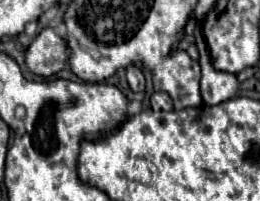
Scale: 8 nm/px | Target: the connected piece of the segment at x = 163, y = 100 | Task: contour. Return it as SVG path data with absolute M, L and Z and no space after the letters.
M155 92L151 96L151 108L153 110L173 110L173 100L167 92Z

